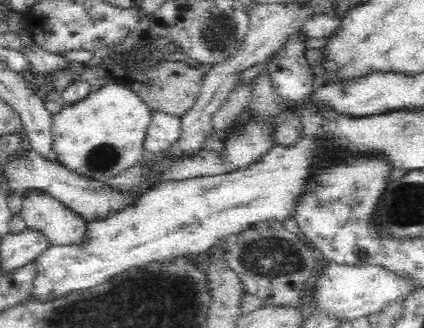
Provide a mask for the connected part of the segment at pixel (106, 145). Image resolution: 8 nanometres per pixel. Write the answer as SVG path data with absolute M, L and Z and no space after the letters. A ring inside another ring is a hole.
M106 84L78 102L71 105L65 104L51 116L50 130L53 138L51 149L57 161L70 172L104 183L107 179L132 168L138 159L143 157L143 142L150 121L151 110L137 94L122 84Z

